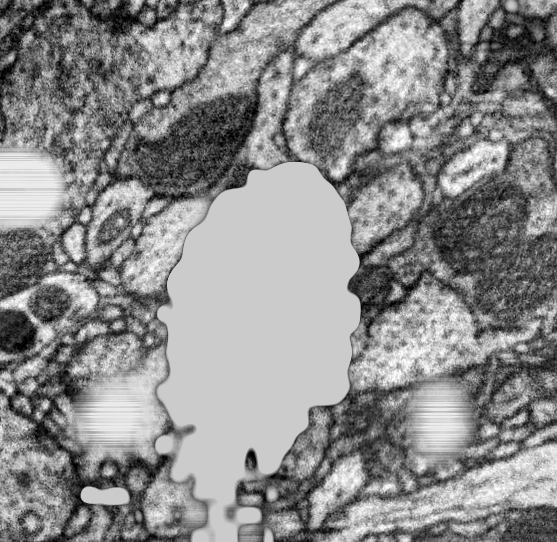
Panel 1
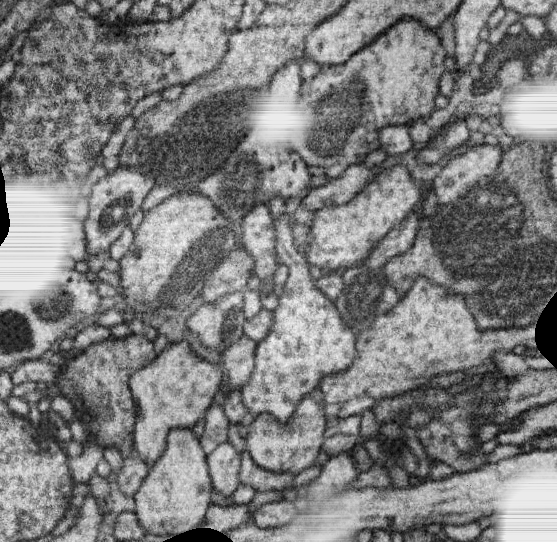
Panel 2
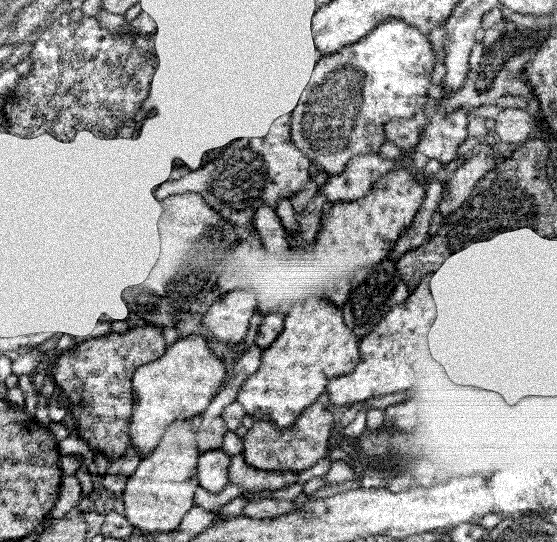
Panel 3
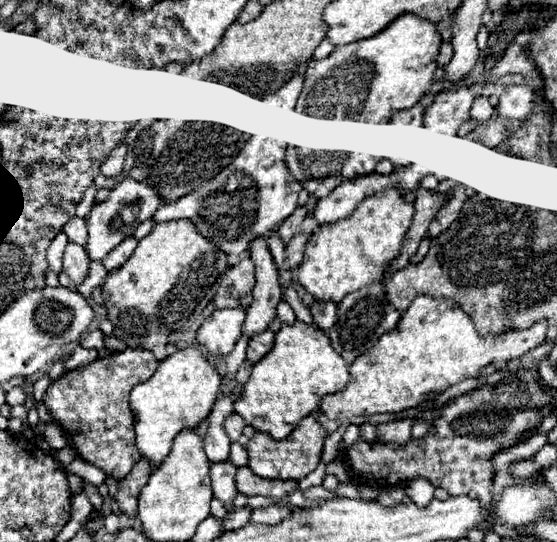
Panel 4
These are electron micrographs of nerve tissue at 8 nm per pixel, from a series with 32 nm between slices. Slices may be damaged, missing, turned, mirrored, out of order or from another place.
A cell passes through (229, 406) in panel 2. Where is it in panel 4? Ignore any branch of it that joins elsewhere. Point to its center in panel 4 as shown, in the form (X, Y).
(234, 425)

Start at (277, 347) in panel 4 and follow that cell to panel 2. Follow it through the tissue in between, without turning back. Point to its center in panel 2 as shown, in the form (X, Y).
(308, 341)

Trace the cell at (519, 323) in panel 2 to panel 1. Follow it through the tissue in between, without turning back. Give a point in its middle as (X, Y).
(511, 244)

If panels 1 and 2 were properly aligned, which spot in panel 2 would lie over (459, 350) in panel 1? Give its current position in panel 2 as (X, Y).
(456, 356)

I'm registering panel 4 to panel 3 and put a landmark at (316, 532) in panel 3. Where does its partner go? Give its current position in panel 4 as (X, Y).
(312, 541)

